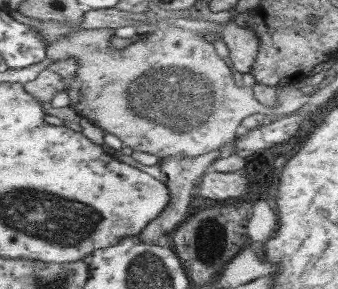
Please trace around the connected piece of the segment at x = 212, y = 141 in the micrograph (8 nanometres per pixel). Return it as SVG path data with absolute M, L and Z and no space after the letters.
M172 26L165 30L156 30L151 34L147 34L145 39L137 40L133 44L120 50L114 49L110 46L110 39L112 39L112 37L114 37L114 28L80 29L73 31L73 33L70 33L60 41L50 44L47 51L47 57L50 60L58 61L60 59L68 59L68 57L74 57L77 59L77 64L79 66L76 69L75 78L69 85L65 85L62 83L62 77L47 70L47 68L43 68L34 80L24 83L24 89L26 89L30 95L34 95L34 98L40 99L42 104L50 102L51 99L56 97L57 93L60 93L60 91L65 91L70 100L69 106L75 110L82 120L96 123L102 130L115 135L123 145L132 150L146 152L148 154L156 155L159 158L167 158L173 155L196 157L206 153L214 153L214 151L222 151L222 149L226 149L228 145L232 145L232 141L234 141L236 135L238 135L241 123L246 123L246 117L250 117L250 115L256 113L274 116L284 115L286 117L291 116L292 114L297 114L308 106L307 97L302 95L302 91L293 85L288 86L288 91L282 91L282 93L277 91L278 107L266 107L266 105L262 105L262 103L260 103L255 97L253 91L253 87L257 83L256 80L253 79L252 81L245 83L245 85L238 83L238 79L234 79L234 62L230 61L228 58L220 57L220 55L216 53L216 49L214 49L212 42L205 37L199 36L196 32Z

